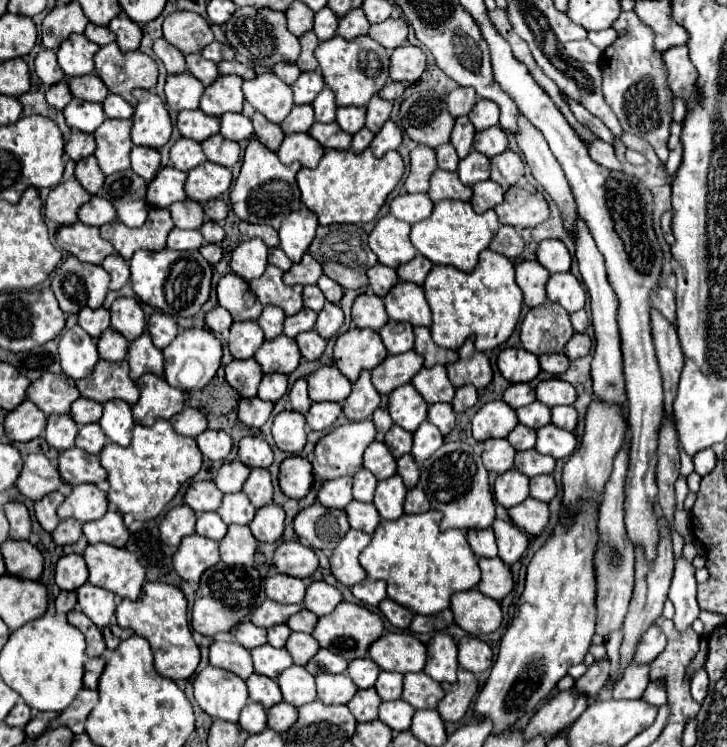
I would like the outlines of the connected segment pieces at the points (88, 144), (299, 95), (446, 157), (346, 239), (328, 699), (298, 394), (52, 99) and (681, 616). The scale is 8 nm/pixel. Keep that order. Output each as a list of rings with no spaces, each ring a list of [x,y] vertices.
[[[72,132],[70,140],[64,146],[66,158],[70,158],[74,162],[78,162],[78,160],[94,154],[94,150],[96,150],[94,136],[92,134],[84,134],[84,132]]]
[[[318,70],[302,72],[300,78],[292,84],[294,90],[294,104],[312,104],[314,98],[322,92],[324,78]]]
[[[442,144],[438,150],[436,150],[436,156],[438,156],[438,168],[442,170],[458,170],[458,154],[454,152],[454,146],[452,144]]]
[[[334,224],[334,226],[318,226],[316,238],[308,250],[324,268],[324,274],[338,282],[342,288],[362,288],[368,286],[368,268],[372,268],[378,260],[376,254],[368,246],[368,232],[362,226],[350,224]]]
[[[346,672],[318,674],[316,684],[318,684],[318,698],[324,704],[348,704],[350,698],[358,692],[358,688],[354,688],[354,682]]]
[[[300,378],[300,380],[294,382],[294,386],[292,386],[292,390],[288,392],[288,396],[290,396],[292,408],[294,408],[296,412],[300,412],[300,414],[306,414],[306,412],[308,412],[312,400],[308,398],[308,390],[306,390],[306,380],[304,380],[304,378]]]
[[[58,82],[58,84],[54,84],[54,86],[48,88],[46,100],[48,100],[48,104],[50,104],[52,108],[64,110],[66,104],[72,100],[72,94],[70,94],[70,90],[68,90],[68,86],[66,86],[64,82]]]
[[[686,558],[676,560],[674,578],[670,584],[670,600],[674,602],[676,614],[674,624],[678,630],[686,630],[698,618],[698,602],[696,602],[696,568]]]

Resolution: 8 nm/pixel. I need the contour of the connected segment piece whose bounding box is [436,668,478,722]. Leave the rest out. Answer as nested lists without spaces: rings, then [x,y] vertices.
[[[460,668],[458,680],[454,684],[442,682],[442,688],[444,688],[446,696],[442,698],[442,702],[438,704],[436,710],[440,712],[444,722],[456,722],[466,714],[466,710],[472,704],[472,698],[478,692],[476,676],[472,672],[466,672],[466,670]]]

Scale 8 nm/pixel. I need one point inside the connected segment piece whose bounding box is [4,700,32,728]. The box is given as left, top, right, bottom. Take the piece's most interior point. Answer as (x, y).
(20, 714)

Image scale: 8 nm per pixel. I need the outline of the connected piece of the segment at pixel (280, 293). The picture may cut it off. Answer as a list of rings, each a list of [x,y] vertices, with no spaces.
[[[268,264],[266,272],[250,282],[250,290],[258,296],[258,300],[268,306],[280,306],[286,316],[296,314],[298,310],[304,308],[302,304],[302,286],[286,286],[282,282],[282,270]]]

